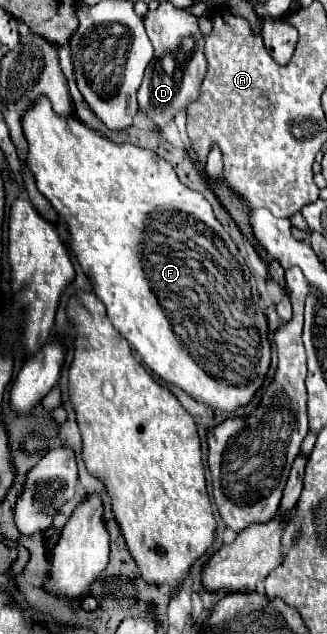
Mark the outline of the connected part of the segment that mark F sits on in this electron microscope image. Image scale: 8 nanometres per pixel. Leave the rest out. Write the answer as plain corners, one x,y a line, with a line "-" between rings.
41,95
37,99
37,103
33,103
33,107
29,107
21,115
21,125
23,125
23,133
25,133
25,141
27,141
25,165
33,173
35,185
41,191
41,195
45,199
49,199
49,203
55,207
59,217
67,223
69,247
75,253
83,273
87,275
95,295
103,301
103,305
107,309
107,317
111,319
111,323
119,331
119,335
129,341
129,345
137,351
137,355
143,359
143,363
153,373
157,373
163,381
181,387
193,399
203,401
209,407
221,409
221,411
233,411
235,407
247,405
251,401
253,393
263,385
263,379
265,379
265,373
267,373
269,361
271,361
271,347
269,347
269,339
267,339
267,319
265,319
265,311
263,311
263,305
259,299
255,279
253,279
251,271
247,269
243,257
239,255
237,245
231,241
231,237
225,233
223,225
213,215
209,201
201,193
185,187
177,179
175,169
165,159
155,155
153,151
141,149
131,143
121,143
121,145
113,143
111,139
107,139
107,137
99,135
97,131
93,131
91,127
87,127
77,117
55,113
45,95

